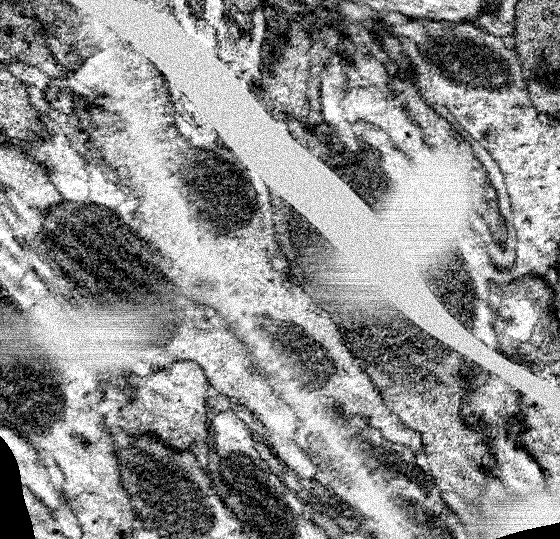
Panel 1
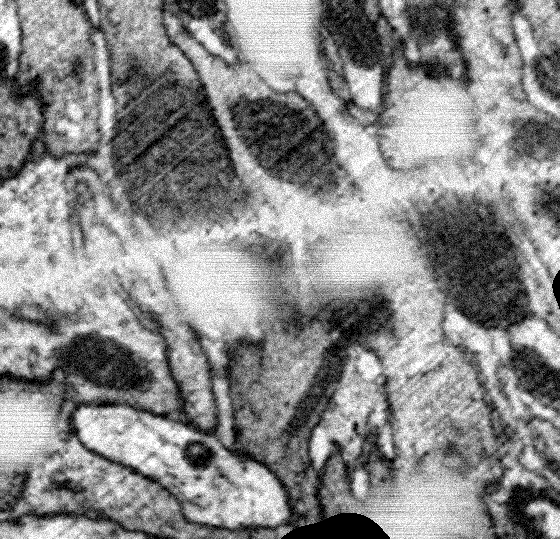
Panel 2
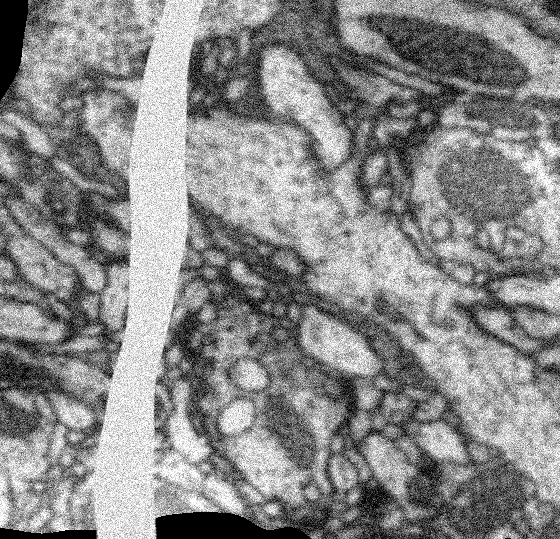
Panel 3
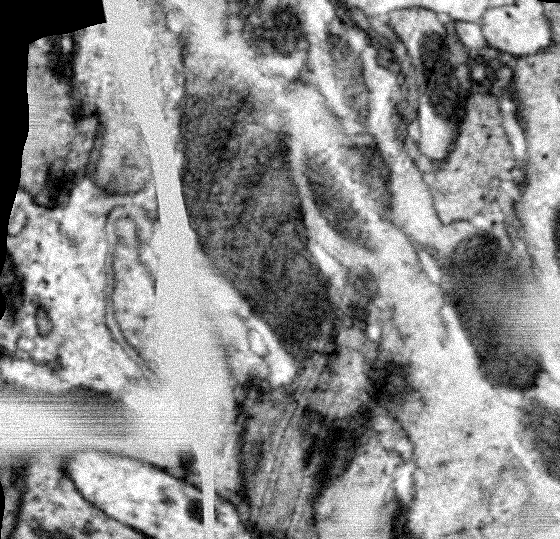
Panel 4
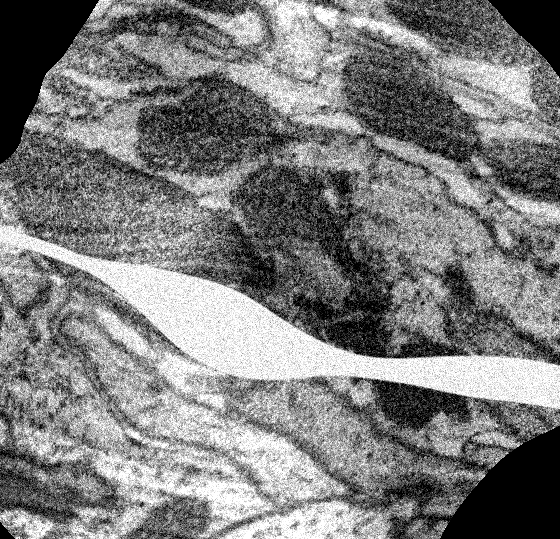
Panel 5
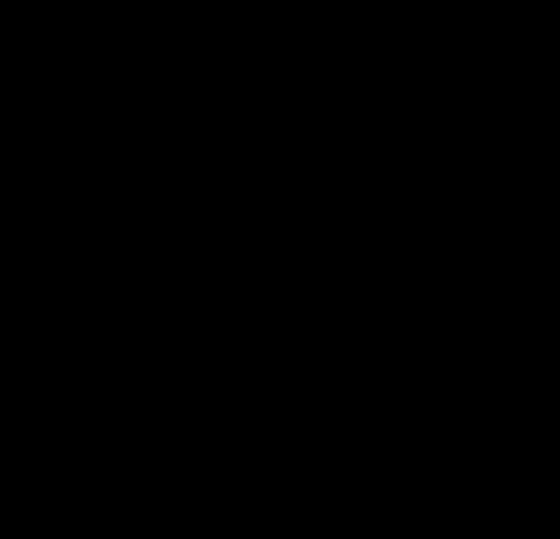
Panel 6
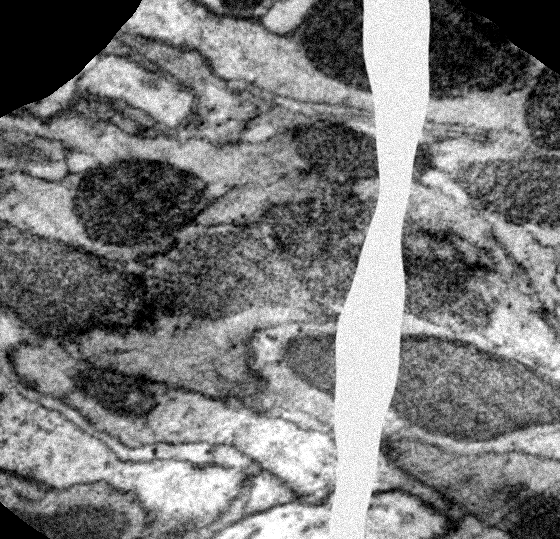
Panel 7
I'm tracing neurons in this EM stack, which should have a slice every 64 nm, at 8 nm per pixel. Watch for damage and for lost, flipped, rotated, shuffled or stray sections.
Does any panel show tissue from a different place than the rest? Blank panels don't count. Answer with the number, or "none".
3

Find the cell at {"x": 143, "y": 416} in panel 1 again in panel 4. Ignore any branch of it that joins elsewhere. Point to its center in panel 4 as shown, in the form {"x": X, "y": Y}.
{"x": 461, "y": 187}

